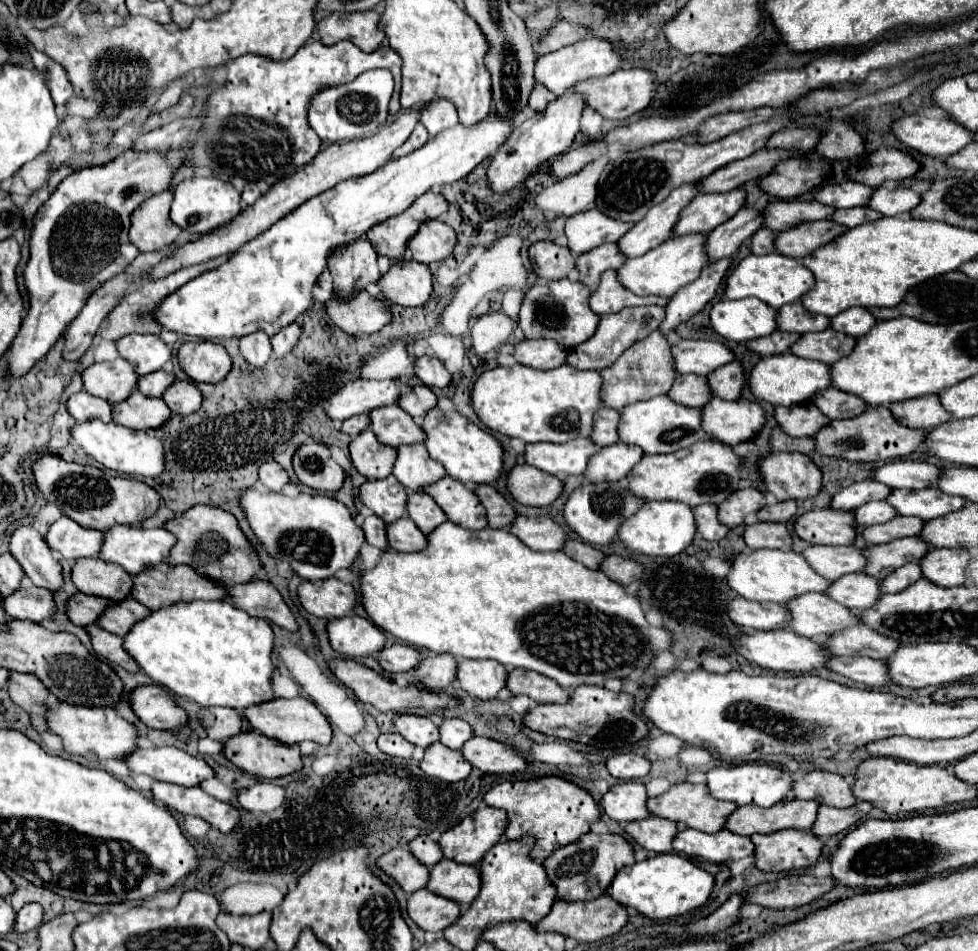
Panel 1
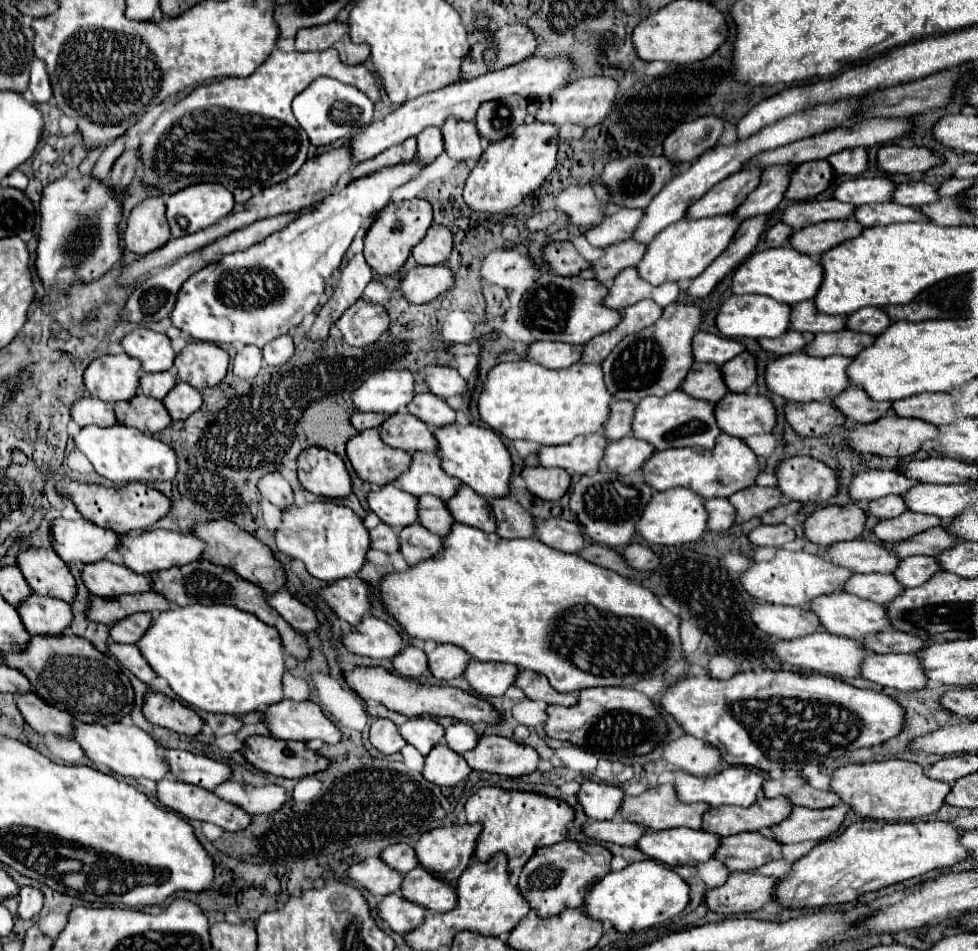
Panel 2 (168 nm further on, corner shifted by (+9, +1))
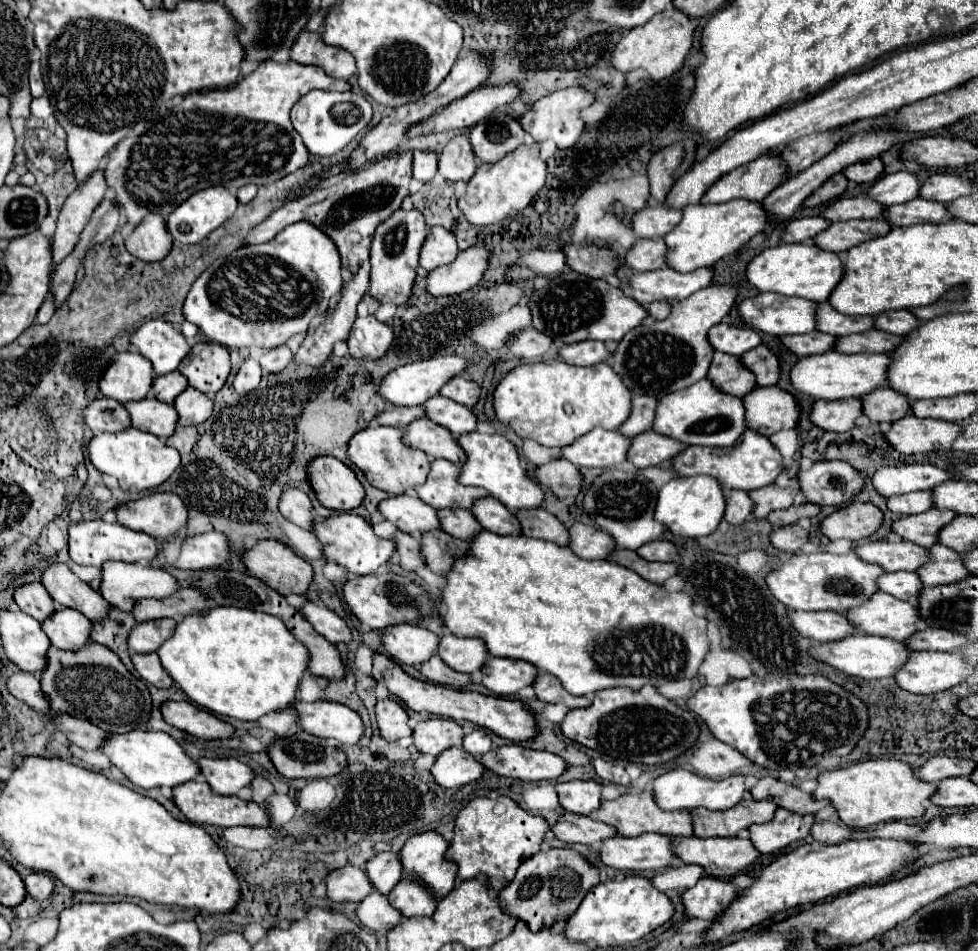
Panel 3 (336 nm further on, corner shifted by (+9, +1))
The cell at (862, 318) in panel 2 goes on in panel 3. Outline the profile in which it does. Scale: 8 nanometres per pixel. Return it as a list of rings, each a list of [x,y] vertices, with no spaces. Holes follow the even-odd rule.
[[[890,311],[890,313],[882,313],[876,317],[876,329],[882,329],[894,335],[908,335],[918,325],[920,321],[910,311]]]

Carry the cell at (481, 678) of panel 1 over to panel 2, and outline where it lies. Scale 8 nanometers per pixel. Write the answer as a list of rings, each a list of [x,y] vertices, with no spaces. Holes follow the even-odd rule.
[[[470,659],[464,677],[470,687],[482,697],[502,697],[504,691],[514,683],[518,667],[508,663],[480,663]]]

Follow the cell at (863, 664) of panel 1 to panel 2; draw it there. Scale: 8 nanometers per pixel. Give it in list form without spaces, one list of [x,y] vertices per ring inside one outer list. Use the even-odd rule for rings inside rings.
[[[870,653],[860,665],[860,675],[882,687],[892,687],[898,691],[922,689],[928,683],[922,673],[922,665],[918,665],[916,655]]]

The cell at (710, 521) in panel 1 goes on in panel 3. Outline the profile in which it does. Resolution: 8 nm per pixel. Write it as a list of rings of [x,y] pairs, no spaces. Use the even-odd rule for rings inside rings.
[[[734,489],[728,493],[726,497],[726,513],[724,513],[724,519],[732,525],[738,525],[738,523],[744,523],[746,517],[750,517],[754,511],[754,501],[750,499],[748,491],[740,491],[740,489]]]

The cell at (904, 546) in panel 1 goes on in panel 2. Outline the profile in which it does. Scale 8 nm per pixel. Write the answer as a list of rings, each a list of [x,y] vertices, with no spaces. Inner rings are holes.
[[[934,527],[928,529],[924,533],[918,533],[906,541],[894,543],[894,545],[886,545],[898,559],[910,557],[910,555],[932,555],[936,557],[942,549],[946,549],[948,545],[954,545],[954,537],[944,529],[944,527]]]

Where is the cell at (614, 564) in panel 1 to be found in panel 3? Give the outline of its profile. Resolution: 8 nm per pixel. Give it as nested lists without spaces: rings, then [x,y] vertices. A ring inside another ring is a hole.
[[[666,539],[646,543],[640,549],[636,549],[636,553],[640,557],[646,557],[646,561],[678,561],[676,545]]]

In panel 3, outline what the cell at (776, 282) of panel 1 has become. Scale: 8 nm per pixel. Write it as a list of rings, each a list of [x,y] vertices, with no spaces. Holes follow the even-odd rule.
[[[784,243],[778,247],[764,249],[752,259],[746,269],[748,281],[760,291],[774,291],[782,295],[796,295],[810,301],[828,301],[834,287],[844,275],[844,265],[838,253],[824,251],[814,243]]]

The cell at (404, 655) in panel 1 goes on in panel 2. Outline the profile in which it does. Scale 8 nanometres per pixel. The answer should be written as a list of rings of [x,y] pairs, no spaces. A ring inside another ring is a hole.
[[[408,645],[396,657],[392,657],[392,667],[404,677],[418,677],[428,669],[426,653],[422,649]]]

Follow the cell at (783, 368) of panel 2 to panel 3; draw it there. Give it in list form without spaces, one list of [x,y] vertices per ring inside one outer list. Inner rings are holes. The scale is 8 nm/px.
[[[824,353],[824,355],[810,355],[802,357],[794,367],[792,367],[792,385],[806,393],[812,395],[814,399],[848,399],[848,397],[864,397],[878,387],[888,383],[888,367],[892,363],[890,355],[846,355],[846,353]]]

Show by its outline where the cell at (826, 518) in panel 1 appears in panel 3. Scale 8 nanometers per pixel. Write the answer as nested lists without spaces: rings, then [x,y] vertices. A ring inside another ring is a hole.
[[[850,503],[844,509],[834,511],[820,525],[820,531],[828,539],[860,541],[878,531],[882,523],[882,511],[872,503]]]

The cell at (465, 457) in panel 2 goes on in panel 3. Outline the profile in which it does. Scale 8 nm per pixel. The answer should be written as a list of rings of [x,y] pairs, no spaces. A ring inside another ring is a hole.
[[[466,433],[458,437],[458,443],[468,455],[466,465],[462,467],[462,485],[484,487],[492,497],[502,501],[510,511],[518,509],[538,509],[544,501],[544,491],[538,483],[534,483],[526,469],[520,465],[520,457],[516,447],[502,435],[486,435],[486,433]]]

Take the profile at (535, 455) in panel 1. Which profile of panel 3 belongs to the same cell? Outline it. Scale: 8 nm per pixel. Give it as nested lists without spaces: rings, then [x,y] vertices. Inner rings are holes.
[[[602,427],[582,435],[574,445],[562,449],[562,457],[572,461],[576,467],[600,467],[608,469],[626,461],[630,439],[620,431],[608,431]]]

